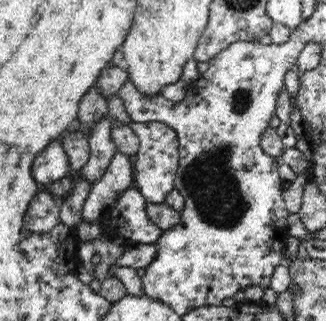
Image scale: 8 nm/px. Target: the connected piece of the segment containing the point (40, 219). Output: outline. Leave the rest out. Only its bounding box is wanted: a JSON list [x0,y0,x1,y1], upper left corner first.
[23,191,60,233]

